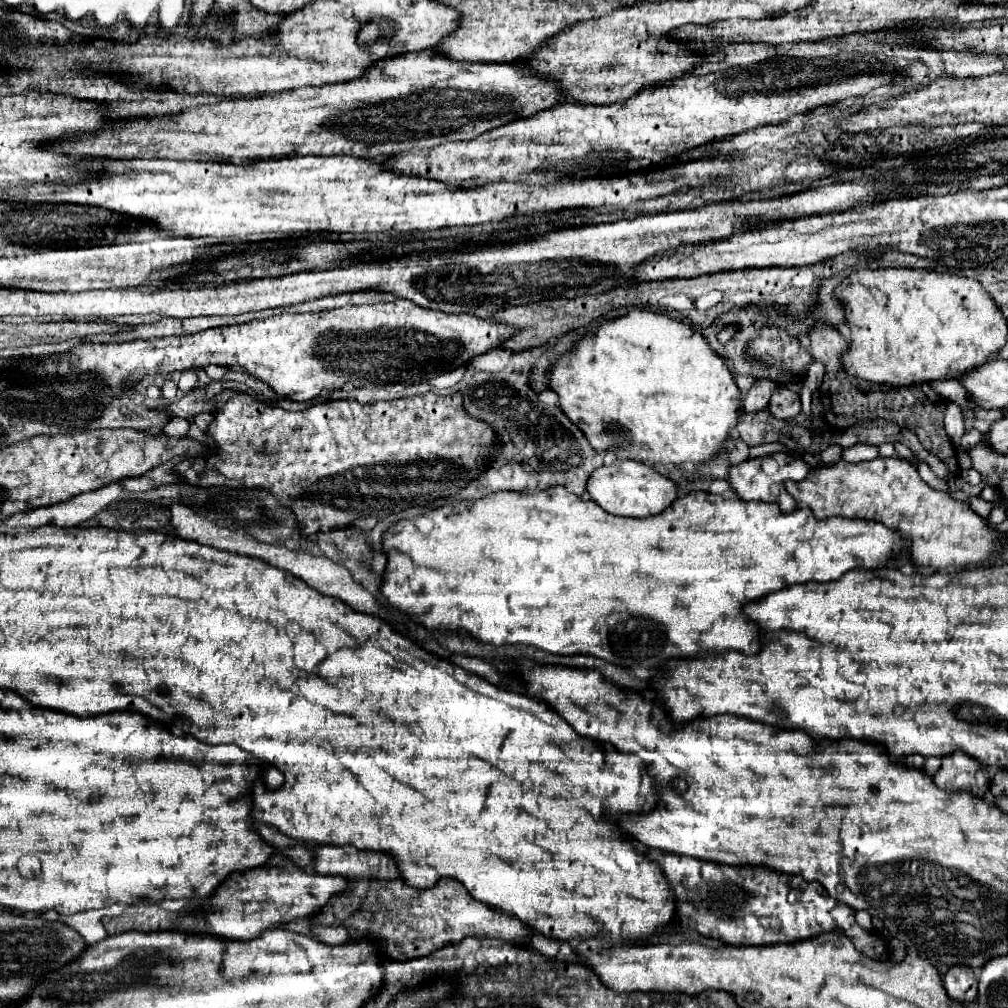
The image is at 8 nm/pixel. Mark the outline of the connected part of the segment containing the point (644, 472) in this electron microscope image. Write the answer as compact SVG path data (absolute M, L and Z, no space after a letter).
M616 459L610 467L596 469L588 479L586 493L604 511L620 517L648 517L660 513L676 499L676 487L668 477L660 475L644 463L628 459Z

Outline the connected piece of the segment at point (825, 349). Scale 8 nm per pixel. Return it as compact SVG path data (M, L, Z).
M816 325L810 331L810 355L814 359L820 359L826 367L826 375L838 379L838 373L842 373L842 361L840 361L840 353L848 351L848 343L842 335L838 335L838 331L834 327L826 327L826 325Z

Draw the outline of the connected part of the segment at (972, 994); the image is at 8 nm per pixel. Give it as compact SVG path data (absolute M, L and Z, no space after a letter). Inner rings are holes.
M950 967L944 977L944 987L952 999L962 1003L972 1003L978 997L978 979L970 967Z

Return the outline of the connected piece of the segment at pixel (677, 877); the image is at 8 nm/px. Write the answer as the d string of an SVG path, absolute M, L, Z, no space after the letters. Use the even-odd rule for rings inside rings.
M652 849L648 855L660 863L662 871L674 885L676 911L678 911L678 919L680 919L682 927L696 929L704 937L720 939L720 941L726 941L732 945L774 945L774 943L794 943L794 941L802 941L802 939L814 937L824 931L842 929L846 933L846 937L854 943L854 947L858 951L862 951L864 955L868 955L870 959L884 961L888 957L888 945L886 943L874 945L876 939L874 939L872 931L866 931L856 923L856 919L854 919L856 911L852 907L848 907L846 903L832 899L818 881L806 881L798 875L782 875L782 873L770 871L766 867L740 867L738 869L738 867L726 867L724 863L706 863L706 861L690 859L684 855L664 855L662 851L652 851ZM796 887L804 889L804 897L794 905L786 905L788 891L796 889Z

